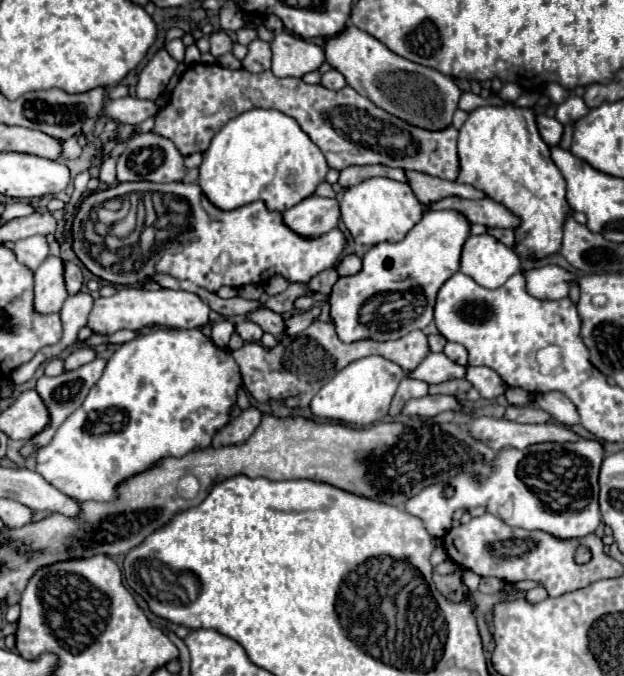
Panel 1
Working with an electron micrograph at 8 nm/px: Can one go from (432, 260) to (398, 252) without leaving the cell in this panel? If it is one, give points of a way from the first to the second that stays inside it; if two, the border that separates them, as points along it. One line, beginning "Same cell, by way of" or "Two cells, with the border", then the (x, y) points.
Same cell, by way of (418, 255)

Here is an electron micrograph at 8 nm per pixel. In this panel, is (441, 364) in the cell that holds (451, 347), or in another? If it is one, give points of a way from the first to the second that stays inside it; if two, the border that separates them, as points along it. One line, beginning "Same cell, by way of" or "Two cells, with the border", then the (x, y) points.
Two cells, with the border (443, 352), (450, 360), (461, 365), (467, 365)

